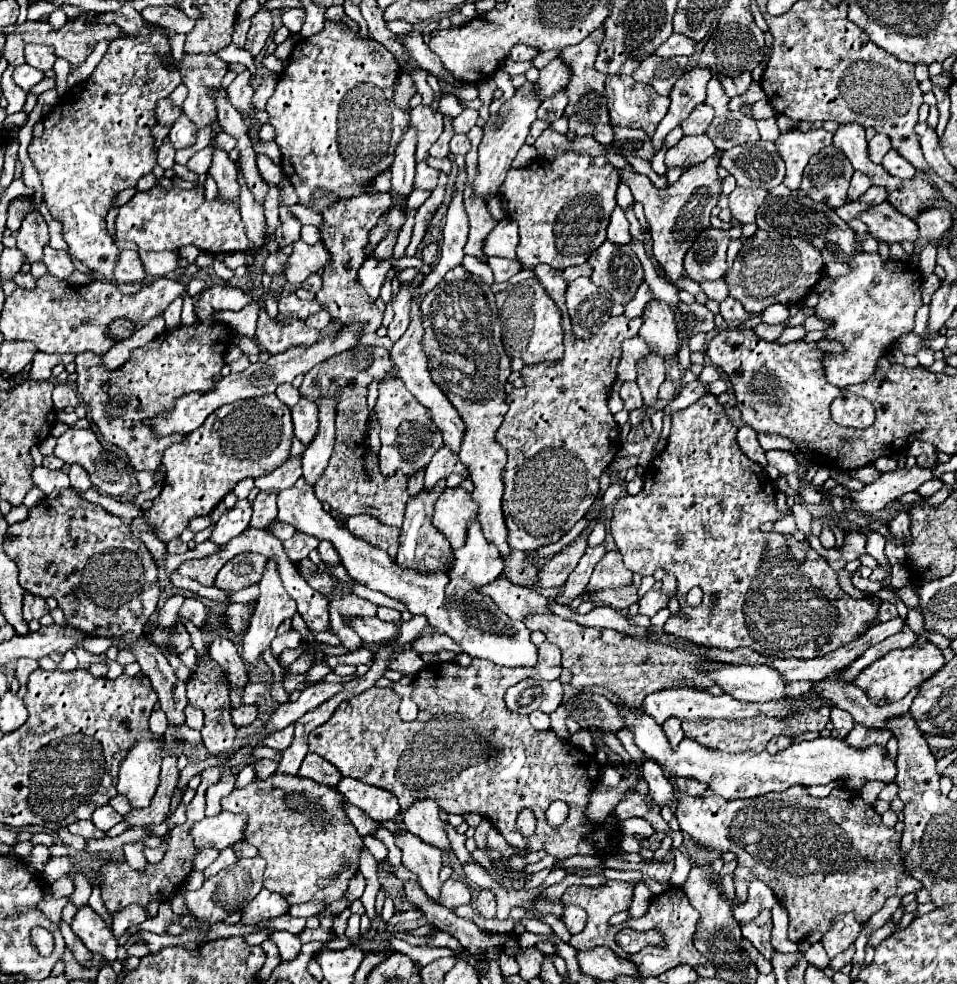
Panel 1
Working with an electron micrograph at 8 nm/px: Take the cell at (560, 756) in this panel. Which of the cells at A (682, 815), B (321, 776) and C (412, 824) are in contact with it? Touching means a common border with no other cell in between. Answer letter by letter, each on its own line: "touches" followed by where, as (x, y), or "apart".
A: apart
B: touches (322, 760)
C: touches (422, 799)

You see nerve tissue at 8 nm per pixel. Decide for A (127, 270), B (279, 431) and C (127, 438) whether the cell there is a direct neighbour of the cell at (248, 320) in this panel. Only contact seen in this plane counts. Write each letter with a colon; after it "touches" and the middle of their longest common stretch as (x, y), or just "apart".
A: apart
B: apart
C: touches (232, 311)

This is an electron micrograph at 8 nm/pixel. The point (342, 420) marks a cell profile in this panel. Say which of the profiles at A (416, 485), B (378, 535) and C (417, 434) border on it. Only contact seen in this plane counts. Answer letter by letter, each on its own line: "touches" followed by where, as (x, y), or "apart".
A: touches (407, 487)
B: touches (374, 517)
C: touches (389, 474)

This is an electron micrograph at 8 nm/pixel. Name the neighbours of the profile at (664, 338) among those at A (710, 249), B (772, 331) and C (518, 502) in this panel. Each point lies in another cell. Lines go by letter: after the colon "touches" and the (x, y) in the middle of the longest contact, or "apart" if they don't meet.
A: apart
B: apart
C: touches (639, 326)

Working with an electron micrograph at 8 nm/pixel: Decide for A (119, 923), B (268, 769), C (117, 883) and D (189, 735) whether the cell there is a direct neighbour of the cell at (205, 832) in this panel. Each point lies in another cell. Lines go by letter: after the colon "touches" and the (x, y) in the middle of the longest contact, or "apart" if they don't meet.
A: apart
B: apart
C: touches (192, 836)
D: apart

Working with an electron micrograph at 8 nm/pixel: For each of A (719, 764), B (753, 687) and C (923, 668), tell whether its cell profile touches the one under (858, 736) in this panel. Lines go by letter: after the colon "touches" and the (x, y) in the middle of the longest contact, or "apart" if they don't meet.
A: touches (862, 747)
B: apart
C: apart

